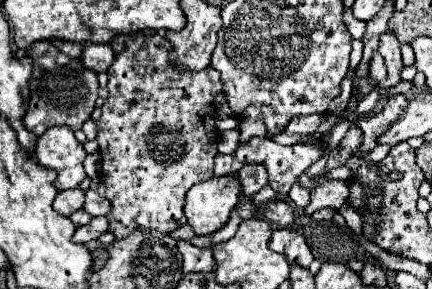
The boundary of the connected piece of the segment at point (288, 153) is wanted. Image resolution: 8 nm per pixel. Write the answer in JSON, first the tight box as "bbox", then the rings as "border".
{"bbox":[235,137,323,195],"border":[[[251,137],[247,143],[241,143],[235,151],[235,159],[239,159],[241,163],[263,163],[267,167],[267,173],[269,173],[269,185],[281,193],[281,195],[287,195],[289,193],[289,187],[297,181],[297,177],[311,165],[315,163],[319,157],[321,157],[321,151],[323,151],[323,143],[317,141],[317,143],[307,143],[307,145],[291,145],[291,147],[283,147],[275,141],[271,141],[269,137]]]}

